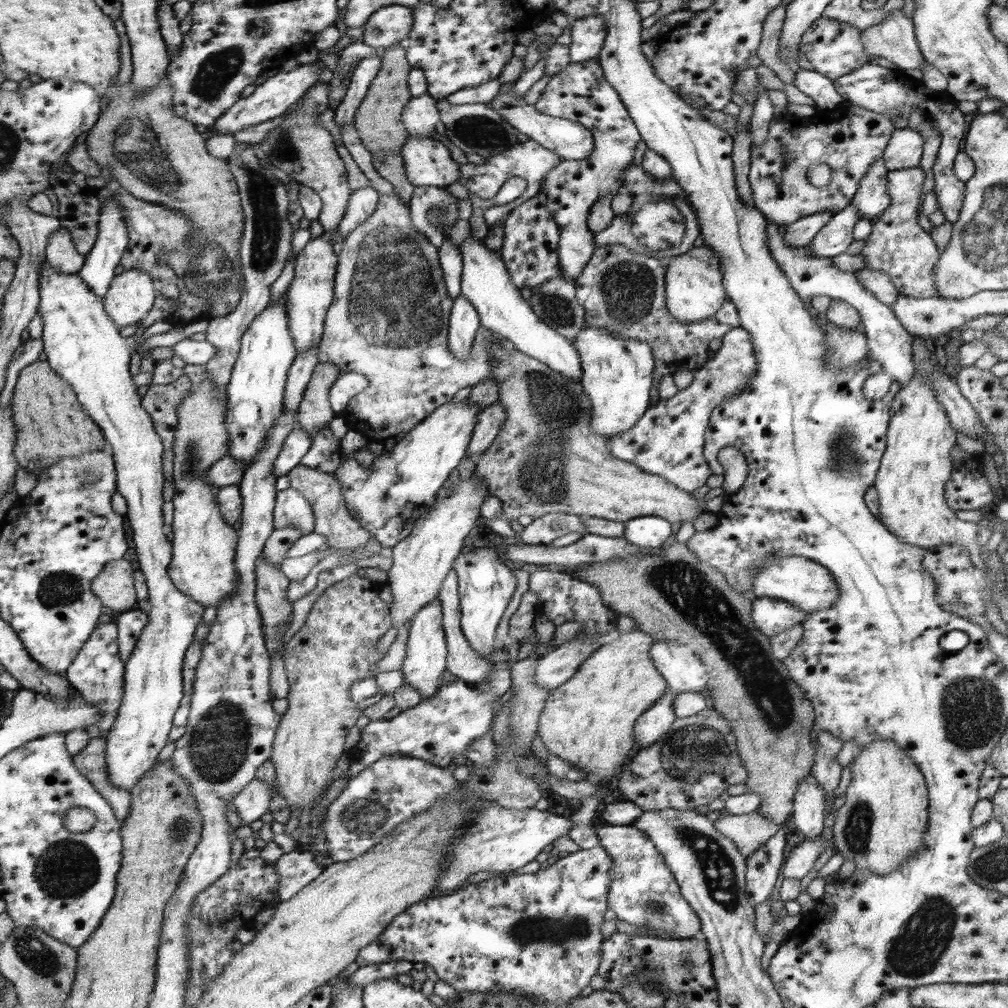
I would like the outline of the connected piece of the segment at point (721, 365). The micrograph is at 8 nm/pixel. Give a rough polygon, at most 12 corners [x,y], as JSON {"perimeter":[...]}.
{"perimeter":[[741,327],[690,386],[651,405],[610,452],[694,492],[712,411],[756,372]]}

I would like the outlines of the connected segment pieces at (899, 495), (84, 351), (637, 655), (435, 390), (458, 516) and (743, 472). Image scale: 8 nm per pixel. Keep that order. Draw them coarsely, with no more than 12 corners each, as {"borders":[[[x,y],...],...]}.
{"borders":[[[922,373],[896,393],[872,486],[908,544],[959,544],[978,523],[947,505],[957,434]],[[44,258],[46,362],[115,454],[149,621],[107,732],[110,782],[158,763],[204,607],[172,582],[163,439],[100,295]],[[616,632],[554,689],[537,735],[609,781],[665,695],[654,637]],[[395,190],[337,250],[319,362],[389,444],[490,378],[450,351],[439,249]],[[489,486],[438,498],[389,551],[394,626],[440,592]],[[735,446],[718,451],[721,488],[737,491],[748,476],[746,457]]]}

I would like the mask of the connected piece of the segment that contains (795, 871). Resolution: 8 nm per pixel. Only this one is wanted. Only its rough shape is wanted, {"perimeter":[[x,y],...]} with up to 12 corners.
{"perimeter":[[823,836],[790,850],[785,878],[800,881],[814,868],[829,842]]}

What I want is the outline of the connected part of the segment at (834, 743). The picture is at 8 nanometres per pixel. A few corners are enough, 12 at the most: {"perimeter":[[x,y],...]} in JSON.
{"perimeter":[[819,730],[811,774],[822,785],[827,806],[843,766],[836,757],[843,743]]}

